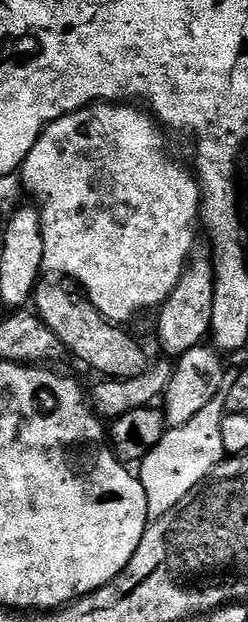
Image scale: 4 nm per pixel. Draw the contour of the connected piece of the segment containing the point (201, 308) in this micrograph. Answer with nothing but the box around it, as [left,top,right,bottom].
[157,256,214,359]

